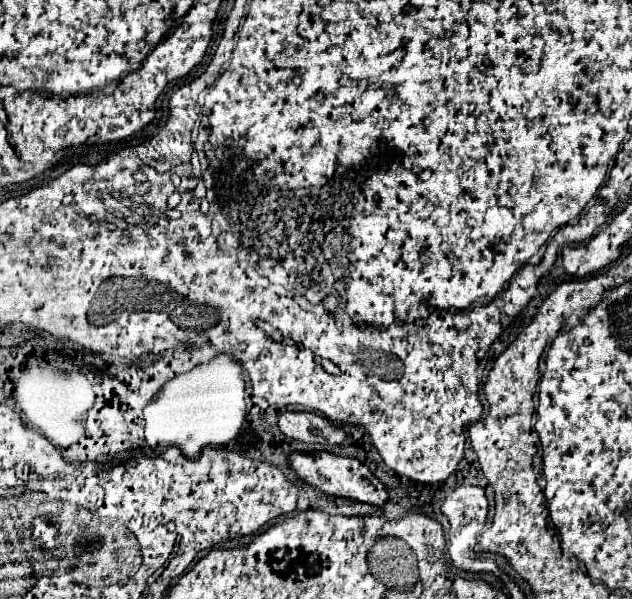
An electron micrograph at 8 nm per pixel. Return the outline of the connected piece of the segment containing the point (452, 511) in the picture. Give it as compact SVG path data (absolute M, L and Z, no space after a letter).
M460 486L452 494L448 494L442 502L442 512L444 516L450 518L450 534L448 534L448 552L458 570L472 572L472 574L482 574L484 568L474 564L474 546L478 542L478 536L482 534L482 526L486 524L486 512L488 512L488 500L484 494L484 488L480 486Z

